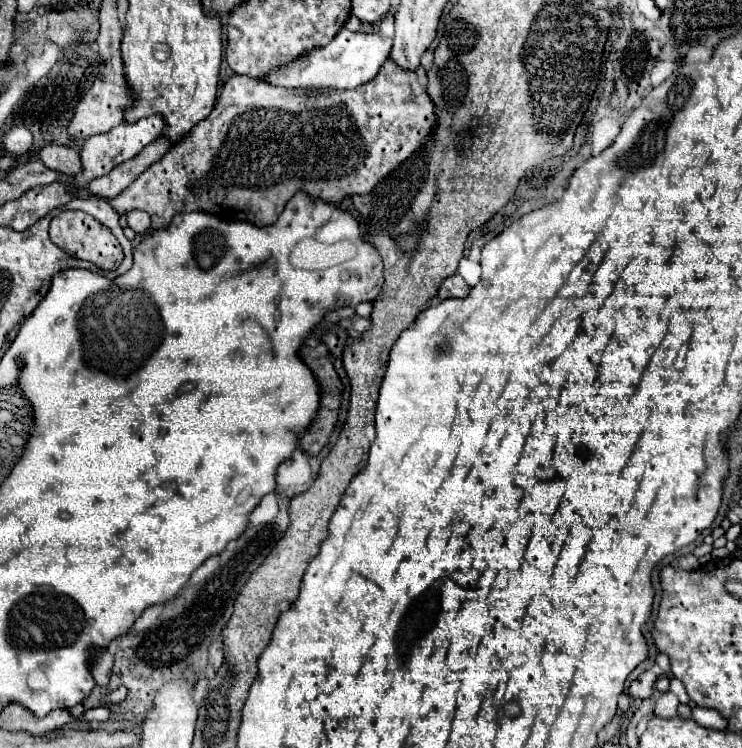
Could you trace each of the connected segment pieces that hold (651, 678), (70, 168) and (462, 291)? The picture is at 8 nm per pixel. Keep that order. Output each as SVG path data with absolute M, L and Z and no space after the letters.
M652 669L644 671L640 677L636 677L630 683L630 689L628 689L630 697L634 697L634 699L648 699L652 695L652 691L654 691L656 679L658 679L658 675Z
M50 143L50 145L42 147L36 157L42 159L50 169L58 169L68 177L76 177L76 175L80 175L80 171L84 171L78 153L74 149L58 145L58 143Z
M454 273L450 277L446 277L438 289L438 301L450 299L450 297L466 297L470 293L470 285L466 285L466 281Z

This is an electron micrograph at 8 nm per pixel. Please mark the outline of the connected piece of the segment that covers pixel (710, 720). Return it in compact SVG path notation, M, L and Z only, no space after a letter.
M694 707L692 709L692 719L698 723L698 725L704 725L706 729L720 729L724 731L726 727L726 719L722 719L718 713L714 713L712 709L702 709L702 707Z

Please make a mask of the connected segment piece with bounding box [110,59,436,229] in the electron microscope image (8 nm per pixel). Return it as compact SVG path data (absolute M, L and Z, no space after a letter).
M392 59L380 67L372 81L352 91L282 89L252 77L232 75L212 113L110 203L120 215L132 209L148 211L154 229L168 227L170 219L184 211L206 211L228 221L244 219L272 225L298 189L326 203L340 203L348 191L368 195L380 179L412 157L432 131L436 131L436 109L428 89L420 85L418 71L404 71Z

